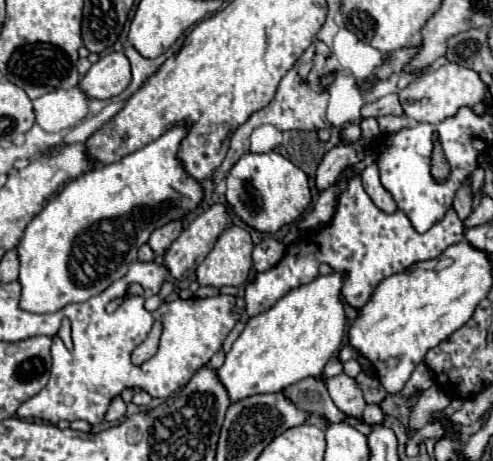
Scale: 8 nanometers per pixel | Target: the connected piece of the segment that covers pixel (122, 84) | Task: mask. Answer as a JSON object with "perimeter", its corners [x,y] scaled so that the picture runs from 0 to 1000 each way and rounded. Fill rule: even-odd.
{"perimeter":[[[227,113],[207,121],[170,161],[162,191],[199,217],[219,217],[239,208],[264,182],[264,134],[252,113]]]}

